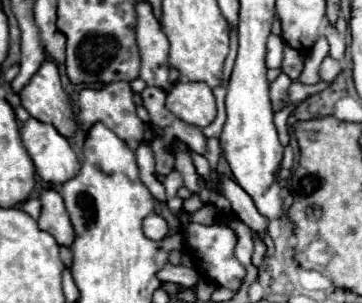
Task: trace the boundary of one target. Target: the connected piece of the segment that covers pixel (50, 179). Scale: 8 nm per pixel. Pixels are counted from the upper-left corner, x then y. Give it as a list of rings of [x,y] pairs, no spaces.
[[[29,119],[21,129],[21,139],[31,155],[39,177],[49,183],[65,183],[77,175],[81,163],[71,149],[69,141],[57,133],[53,125],[41,123],[37,119]]]

